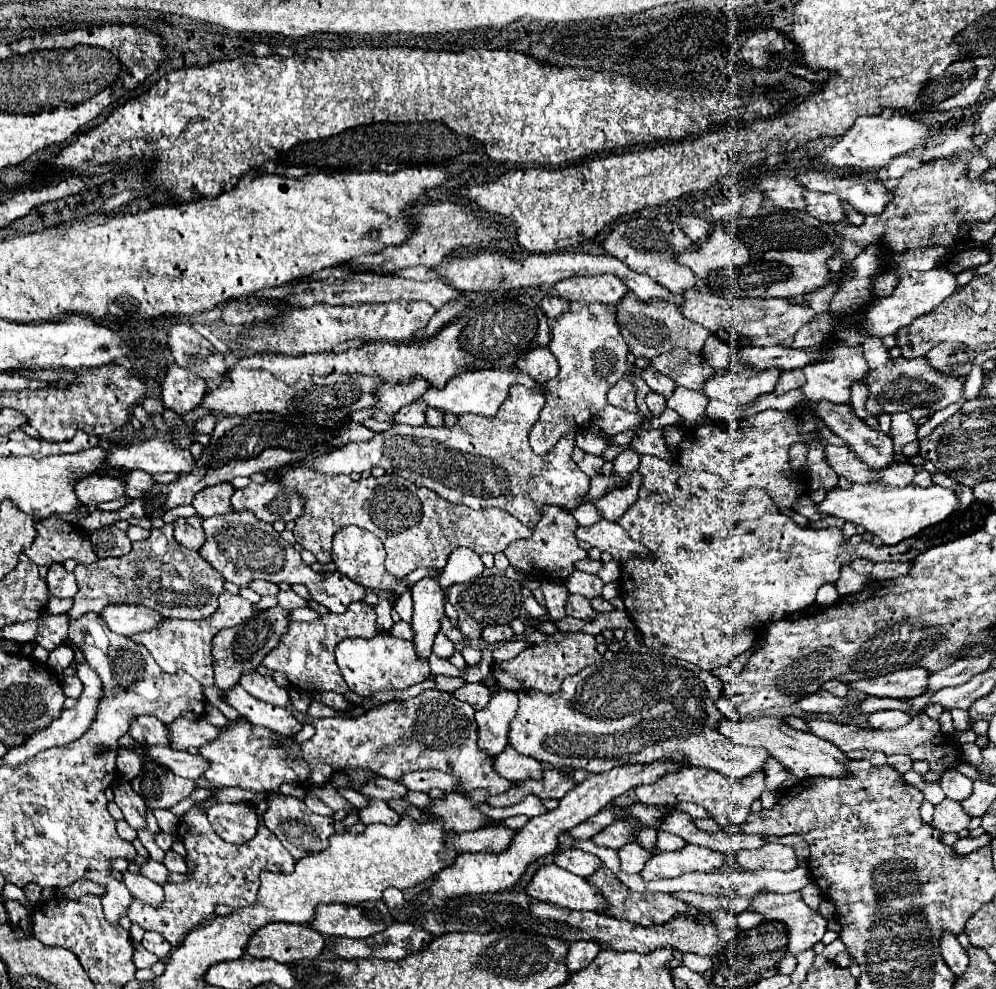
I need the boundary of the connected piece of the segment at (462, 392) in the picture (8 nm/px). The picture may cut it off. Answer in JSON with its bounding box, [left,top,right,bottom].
[423,368,539,416]

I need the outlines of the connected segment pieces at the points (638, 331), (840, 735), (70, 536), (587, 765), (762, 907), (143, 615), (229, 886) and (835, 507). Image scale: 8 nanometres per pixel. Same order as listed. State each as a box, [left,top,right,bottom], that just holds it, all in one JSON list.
[[617,290,709,360],[809,712,960,772],[25,518,97,566],[509,632,769,780],[749,892,827,956],[99,604,163,636],[127,808,295,948],[817,482,959,544]]

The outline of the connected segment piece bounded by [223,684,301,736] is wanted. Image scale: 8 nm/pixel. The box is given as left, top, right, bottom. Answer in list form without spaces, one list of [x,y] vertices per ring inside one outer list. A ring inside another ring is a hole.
[[[235,684],[231,690],[223,694],[223,702],[233,706],[239,712],[239,716],[245,716],[253,726],[265,726],[283,736],[295,736],[301,730],[301,724],[295,720],[289,708],[279,708],[279,706],[261,702],[251,694],[243,692],[239,684]]]

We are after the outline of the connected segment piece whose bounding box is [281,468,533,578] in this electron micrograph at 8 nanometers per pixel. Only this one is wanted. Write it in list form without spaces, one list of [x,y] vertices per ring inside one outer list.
[[[295,468],[287,472],[287,476],[281,480],[283,486],[291,486],[299,490],[305,496],[305,516],[301,516],[295,522],[295,540],[305,548],[315,554],[319,562],[331,562],[331,538],[335,532],[341,528],[355,524],[359,528],[367,528],[375,532],[381,542],[385,544],[387,550],[387,560],[385,568],[397,578],[407,576],[409,572],[417,568],[445,568],[449,554],[459,548],[473,548],[475,552],[503,552],[511,542],[529,538],[533,532],[527,530],[519,520],[515,520],[511,514],[499,510],[499,508],[485,508],[485,510],[471,510],[467,506],[453,504],[449,500],[443,500],[435,492],[427,488],[419,488],[395,474],[385,474],[381,478],[361,478],[361,480],[351,480],[349,476],[321,476],[321,472],[311,472],[307,468]]]

